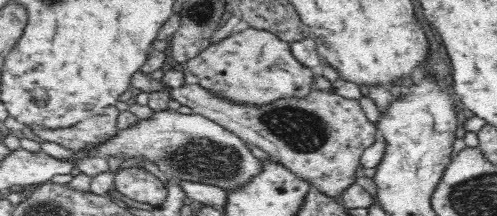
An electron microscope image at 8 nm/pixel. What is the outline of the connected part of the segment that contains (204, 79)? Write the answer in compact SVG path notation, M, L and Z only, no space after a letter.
M253 27L209 45L195 58L187 60L186 65L203 88L243 104L267 104L289 96L303 98L314 86L314 73L293 56L290 43Z

